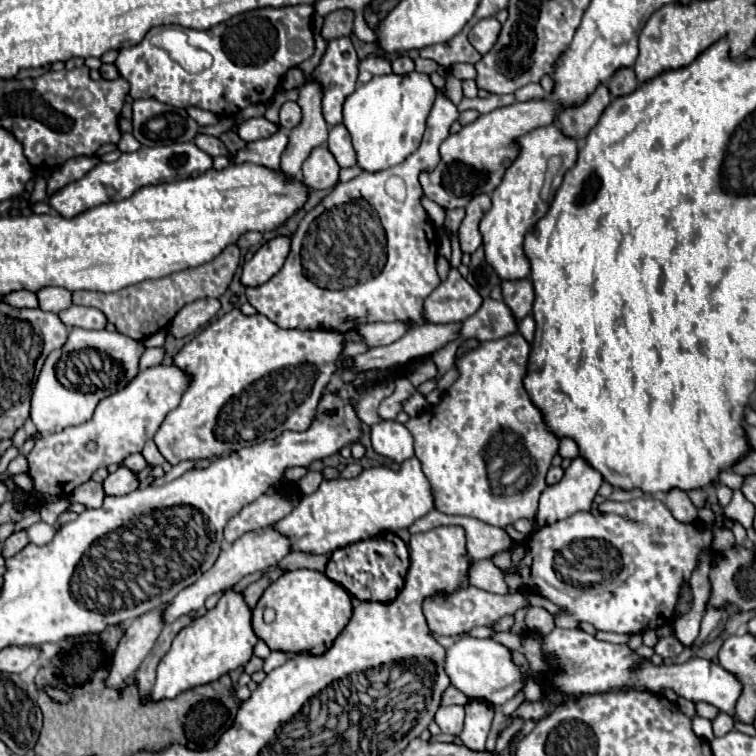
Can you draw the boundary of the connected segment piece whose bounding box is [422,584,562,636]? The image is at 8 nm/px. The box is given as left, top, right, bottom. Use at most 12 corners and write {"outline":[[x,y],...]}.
{"outline":[[470,584],[424,598],[428,628],[456,636],[514,614],[526,601],[562,614],[536,594],[500,596]]}

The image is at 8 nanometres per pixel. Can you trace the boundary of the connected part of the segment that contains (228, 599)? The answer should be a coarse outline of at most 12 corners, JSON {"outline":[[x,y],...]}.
{"outline":[[242,594],[176,636],[150,700],[246,666],[258,642]]}

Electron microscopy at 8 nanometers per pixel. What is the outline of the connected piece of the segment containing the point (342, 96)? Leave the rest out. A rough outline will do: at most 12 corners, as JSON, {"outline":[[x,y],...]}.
{"outline":[[350,38],[330,40],[310,80],[322,86],[328,126],[342,122],[358,56]]}

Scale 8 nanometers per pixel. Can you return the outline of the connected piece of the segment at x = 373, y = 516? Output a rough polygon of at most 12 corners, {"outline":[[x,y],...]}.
{"outline":[[420,460],[324,480],[272,524],[318,556],[432,508]]}

